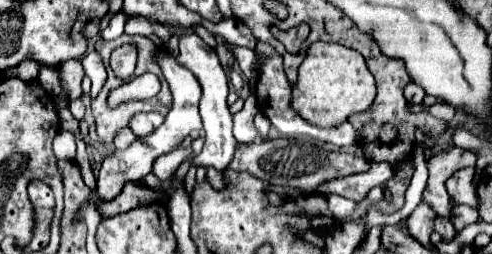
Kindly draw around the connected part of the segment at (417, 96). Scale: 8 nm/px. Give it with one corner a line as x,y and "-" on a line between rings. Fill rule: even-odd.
409,83
405,87
405,97
409,103
422,103
425,95
425,91
417,83

